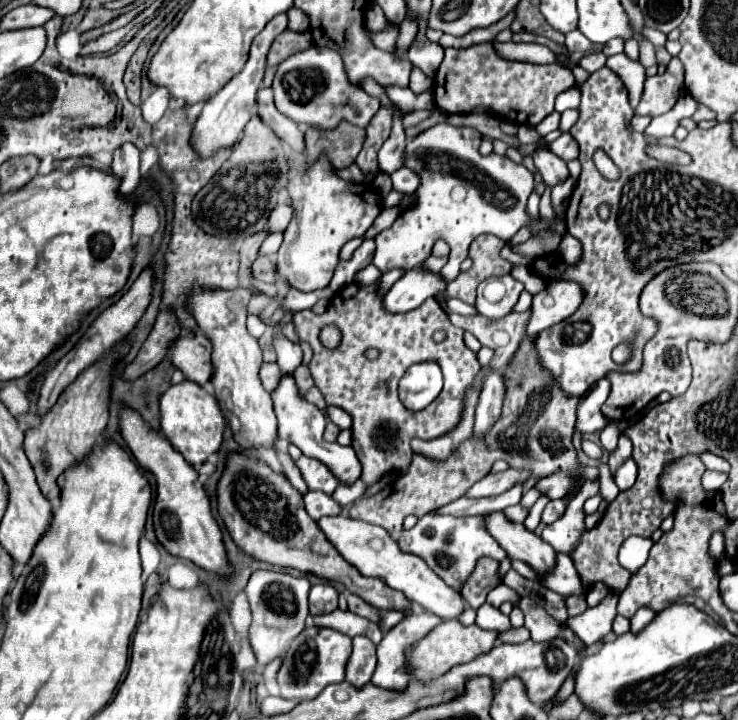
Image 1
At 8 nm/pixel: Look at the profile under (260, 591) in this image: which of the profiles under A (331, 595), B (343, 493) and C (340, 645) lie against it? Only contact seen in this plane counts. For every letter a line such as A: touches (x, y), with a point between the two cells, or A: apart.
A: touches (308, 602)
B: apart
C: touches (293, 639)

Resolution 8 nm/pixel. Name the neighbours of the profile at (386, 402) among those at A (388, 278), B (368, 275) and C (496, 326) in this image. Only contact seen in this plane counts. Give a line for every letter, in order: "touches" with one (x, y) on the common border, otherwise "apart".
A: touches (376, 292)
B: touches (364, 285)
C: touches (454, 324)

